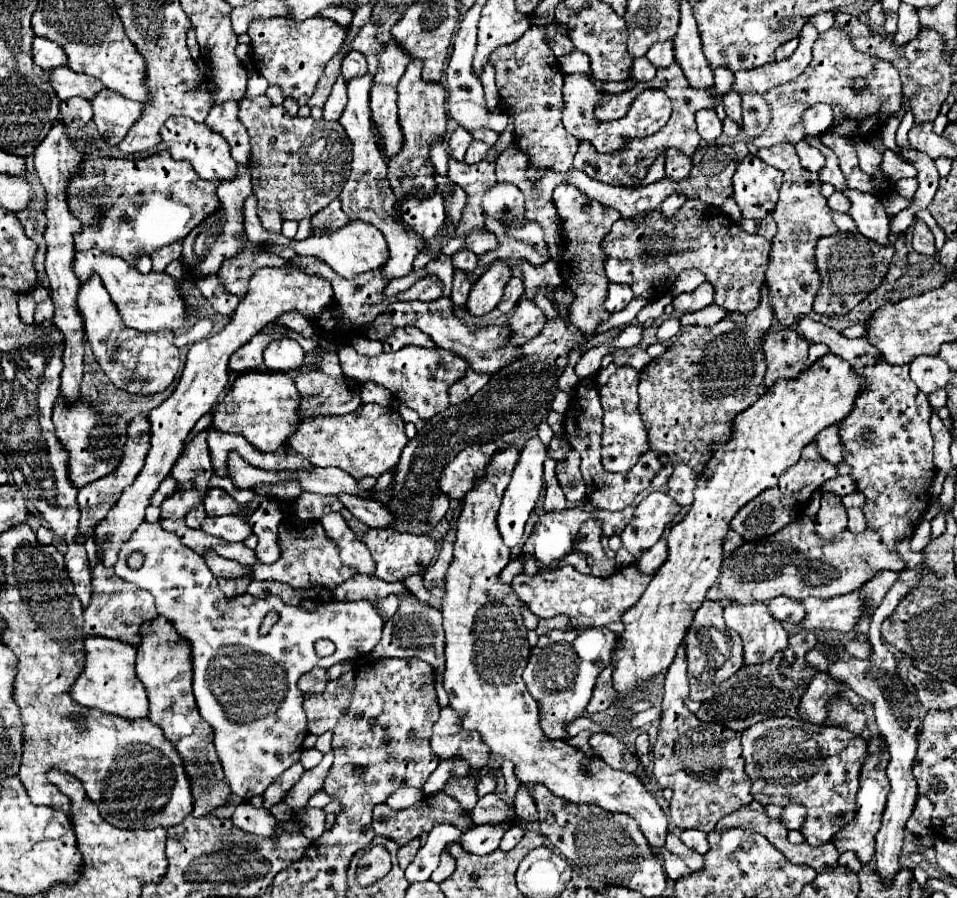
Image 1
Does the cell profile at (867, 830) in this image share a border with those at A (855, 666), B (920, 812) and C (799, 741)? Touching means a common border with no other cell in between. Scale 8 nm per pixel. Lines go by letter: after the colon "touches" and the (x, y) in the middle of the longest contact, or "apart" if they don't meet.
A: touches (885, 803)
B: apart
C: touches (855, 799)

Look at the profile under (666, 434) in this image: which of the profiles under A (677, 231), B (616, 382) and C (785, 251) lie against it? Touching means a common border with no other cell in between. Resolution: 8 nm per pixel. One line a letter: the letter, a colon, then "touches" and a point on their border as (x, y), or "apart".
A: touches (752, 310)
B: touches (645, 430)
C: touches (769, 301)

